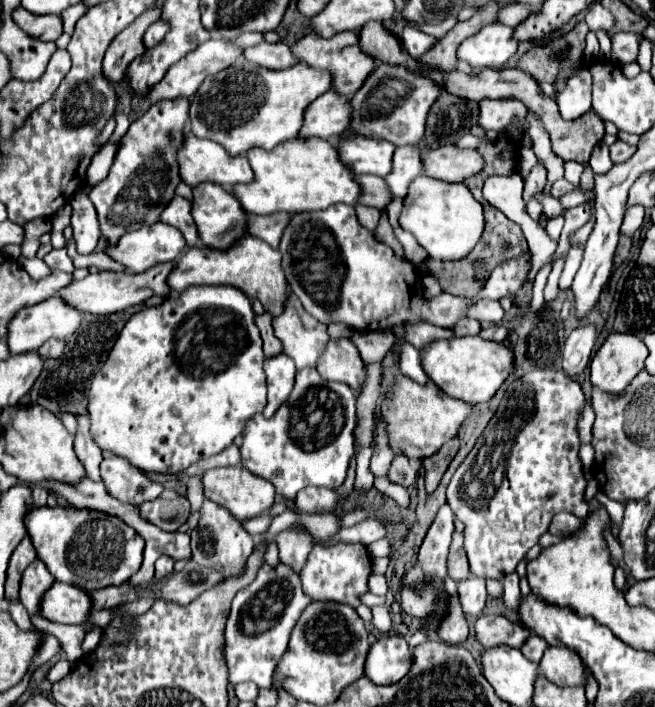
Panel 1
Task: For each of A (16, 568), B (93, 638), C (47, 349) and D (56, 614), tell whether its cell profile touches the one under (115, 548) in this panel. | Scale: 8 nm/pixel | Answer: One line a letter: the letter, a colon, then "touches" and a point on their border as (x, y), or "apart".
A: touches (32, 545)
B: apart
C: apart
D: touches (72, 585)

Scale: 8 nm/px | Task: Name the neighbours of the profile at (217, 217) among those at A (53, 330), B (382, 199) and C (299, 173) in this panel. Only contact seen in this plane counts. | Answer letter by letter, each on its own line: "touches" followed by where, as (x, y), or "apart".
A: apart
B: apart
C: touches (238, 200)

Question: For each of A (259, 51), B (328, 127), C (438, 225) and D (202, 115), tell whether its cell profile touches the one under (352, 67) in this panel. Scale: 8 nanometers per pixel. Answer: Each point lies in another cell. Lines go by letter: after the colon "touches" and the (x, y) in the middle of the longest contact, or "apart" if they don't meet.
A: touches (294, 53)
B: touches (341, 93)
C: apart
D: touches (320, 70)

